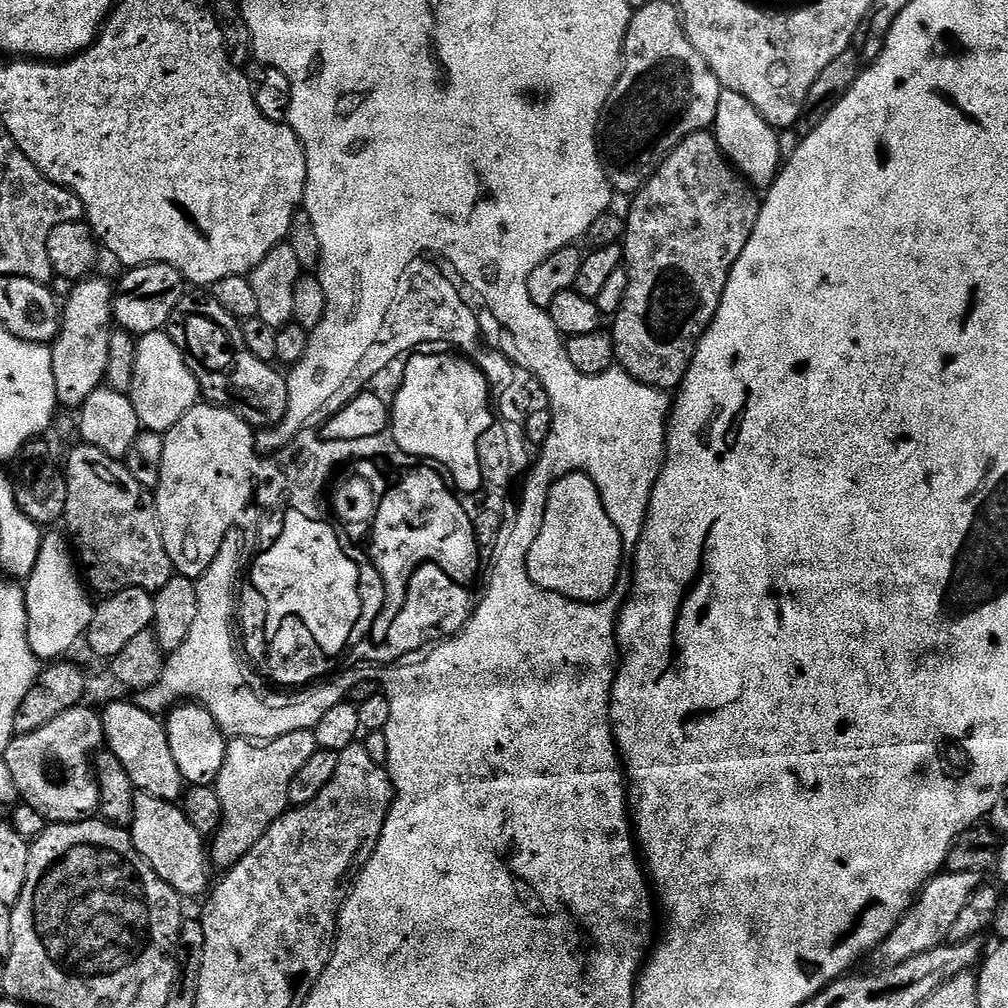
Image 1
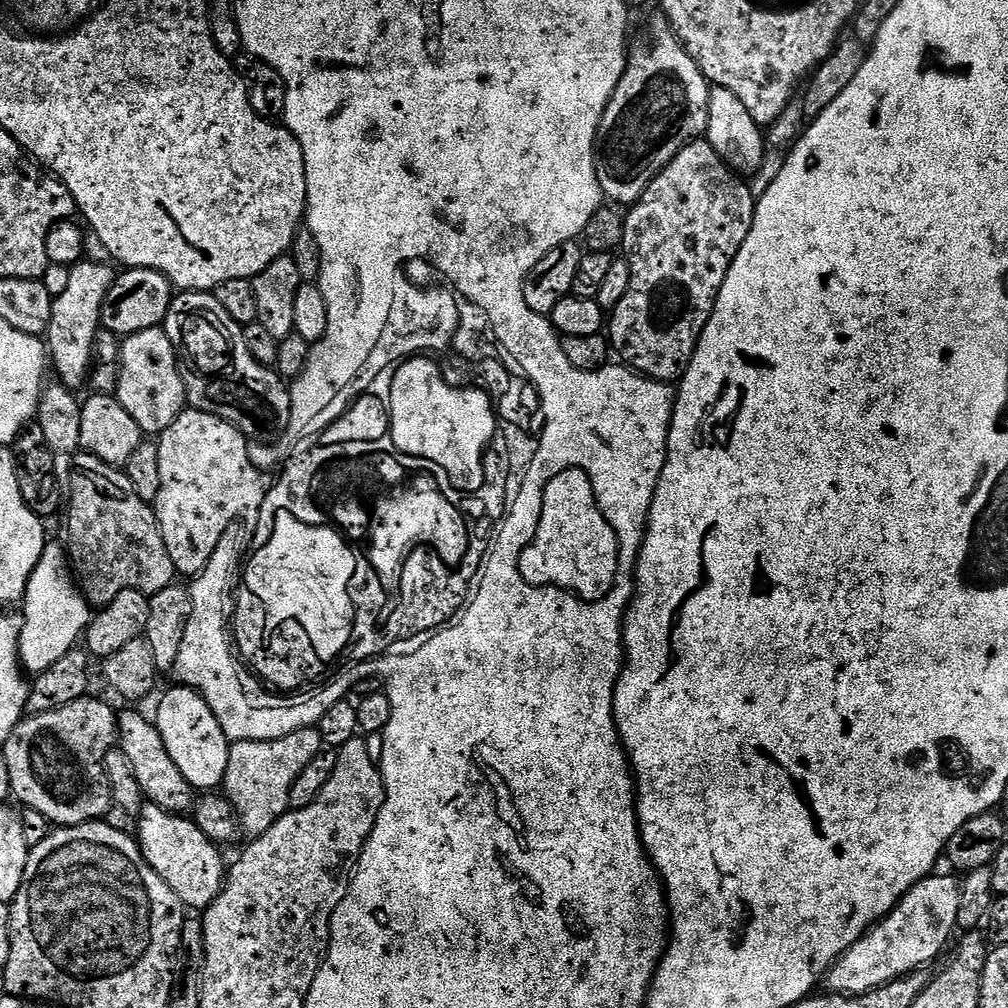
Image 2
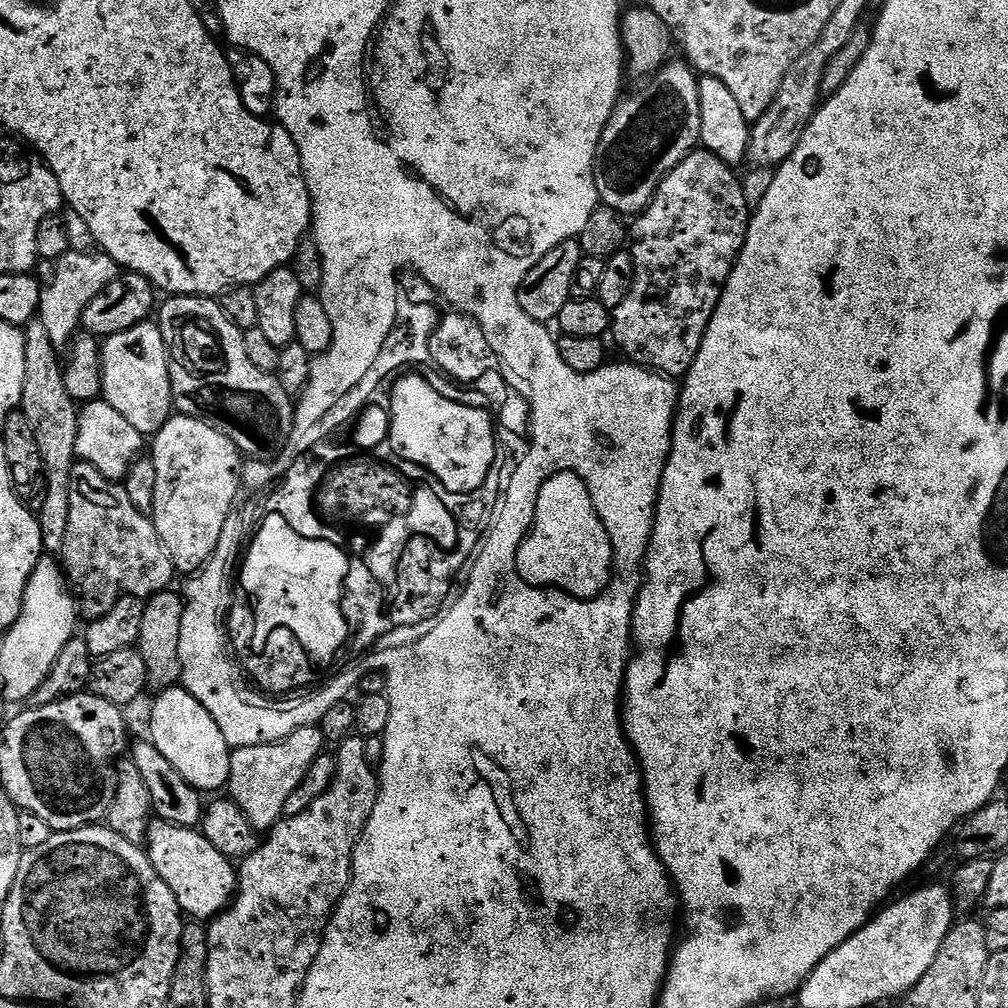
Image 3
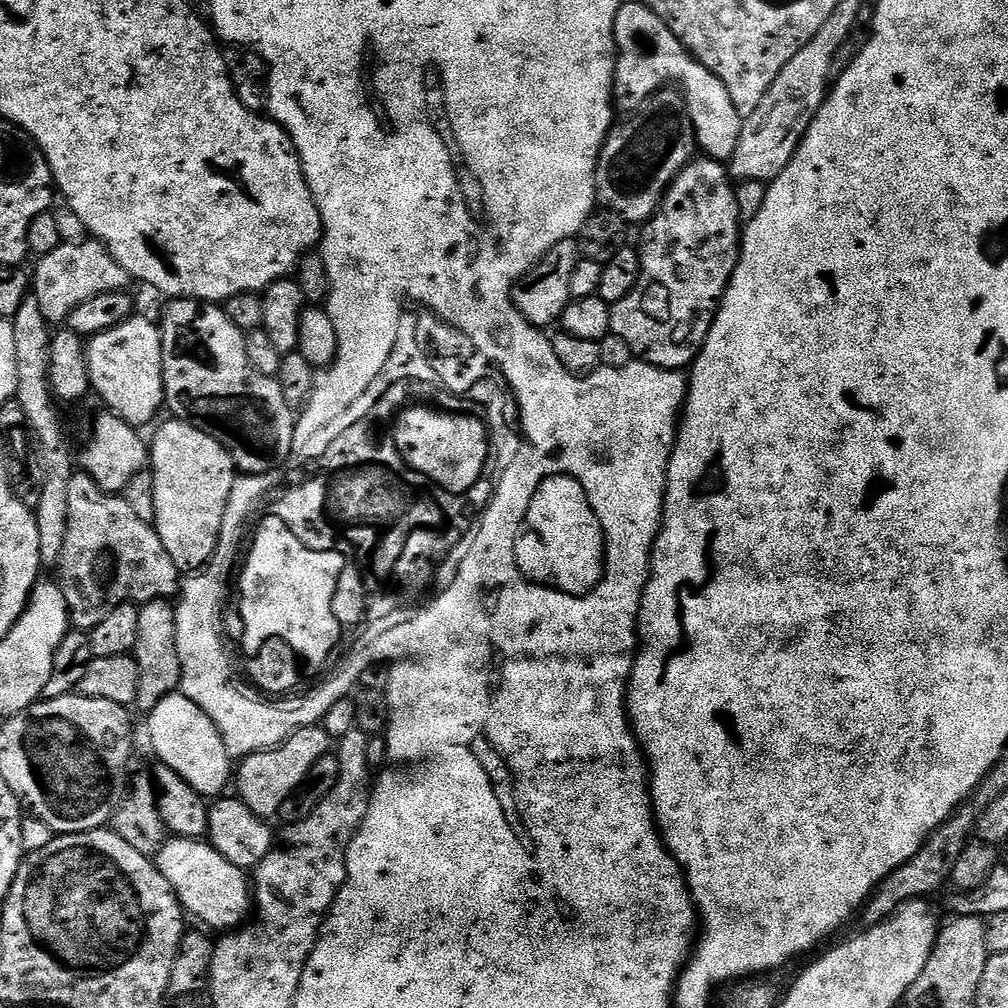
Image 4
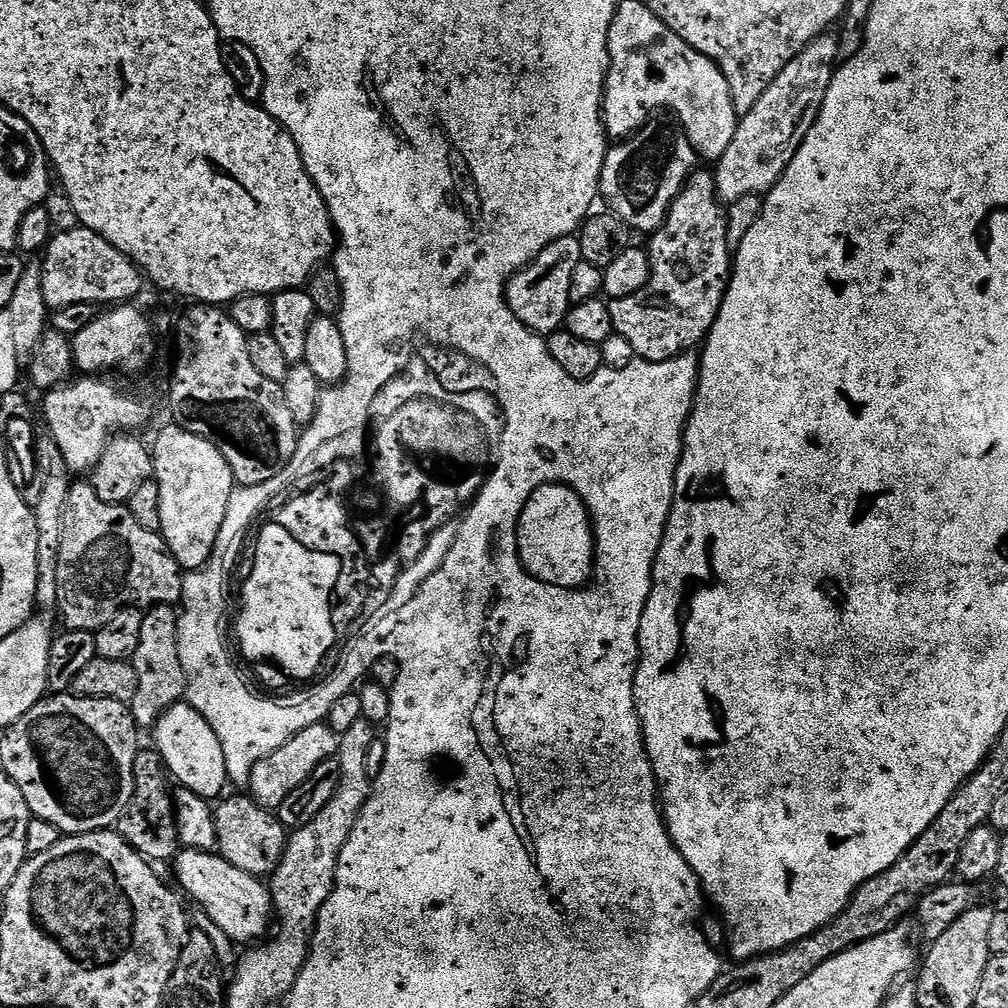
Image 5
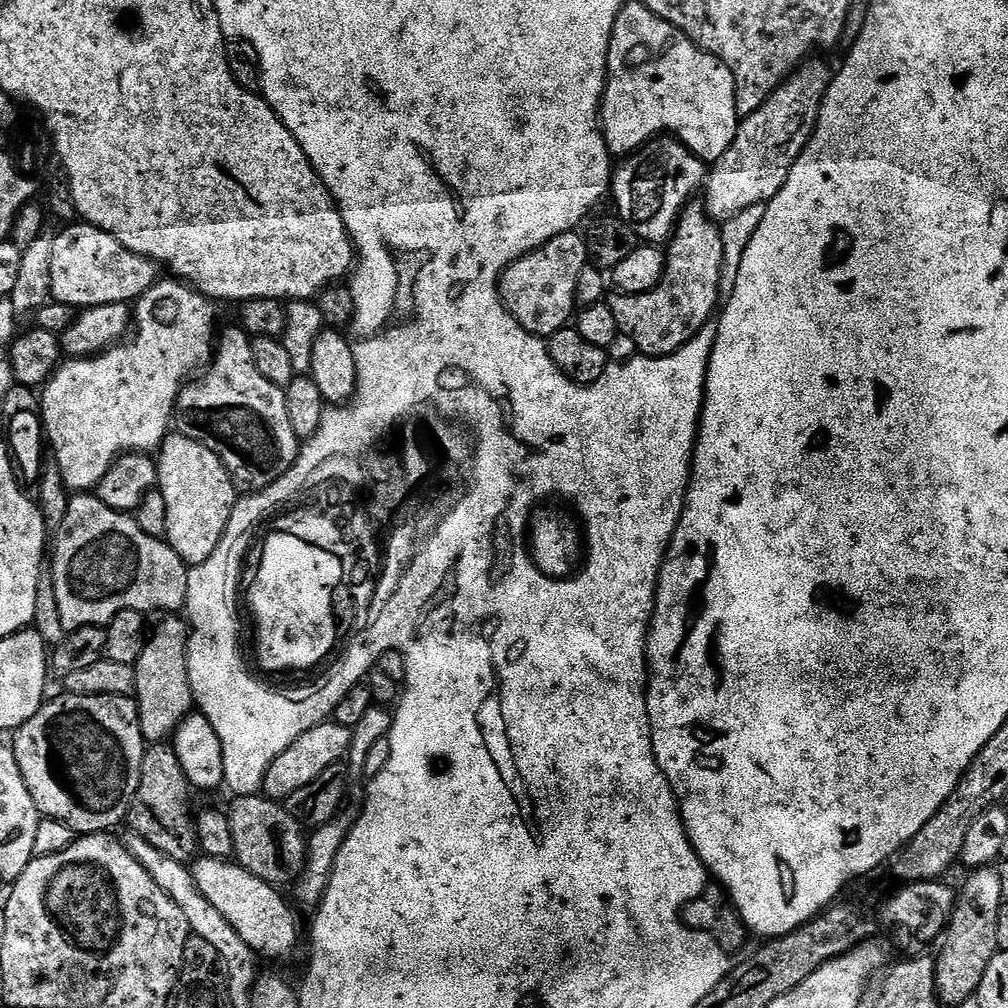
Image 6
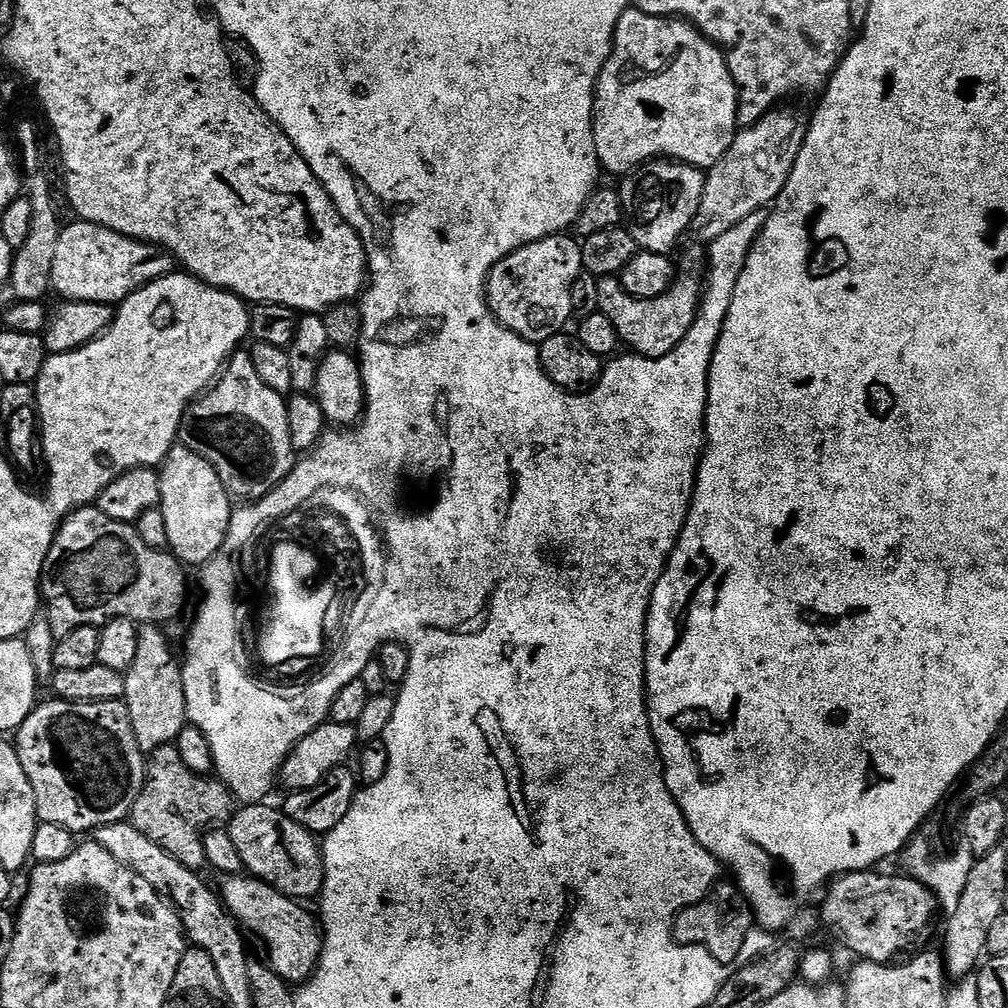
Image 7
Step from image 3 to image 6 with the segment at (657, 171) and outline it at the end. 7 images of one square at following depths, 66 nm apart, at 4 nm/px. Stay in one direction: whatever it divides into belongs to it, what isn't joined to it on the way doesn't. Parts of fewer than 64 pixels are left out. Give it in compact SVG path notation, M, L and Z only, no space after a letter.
M653 138L631 156L615 165L610 185L610 200L616 203L615 215L627 224L637 241L660 246L671 237L684 207L697 195L706 179L705 161L675 138Z

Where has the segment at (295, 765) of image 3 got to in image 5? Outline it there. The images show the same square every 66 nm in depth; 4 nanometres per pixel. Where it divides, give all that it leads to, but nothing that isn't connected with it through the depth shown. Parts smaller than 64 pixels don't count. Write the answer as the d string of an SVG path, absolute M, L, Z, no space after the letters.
M327 722L306 726L306 730L294 734L294 738L286 742L286 746L274 750L274 754L266 754L266 758L262 758L258 766L254 766L250 782L246 785L252 799L257 800L263 808L280 809L287 796L297 786L302 786L302 782L306 782L306 778L310 778L310 774L314 774L314 770L318 770L322 762L333 759L339 753L340 737L341 733L332 729Z

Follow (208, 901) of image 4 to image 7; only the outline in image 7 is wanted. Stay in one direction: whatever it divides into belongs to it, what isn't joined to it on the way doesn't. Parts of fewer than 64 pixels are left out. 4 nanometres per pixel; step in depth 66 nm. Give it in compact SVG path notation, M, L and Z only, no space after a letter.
M251 874L229 876L223 883L218 895L229 916L241 929L252 931L268 947L270 967L289 985L299 986L309 980L320 963L322 928L317 917L313 913L311 916L303 903L284 896L277 888L271 888Z

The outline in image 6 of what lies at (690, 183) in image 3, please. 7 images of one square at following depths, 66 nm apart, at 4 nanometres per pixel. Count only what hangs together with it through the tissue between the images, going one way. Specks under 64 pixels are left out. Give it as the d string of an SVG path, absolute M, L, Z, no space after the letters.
M689 202L684 207L684 213L681 214L680 220L676 223L676 228L672 231L672 235L666 244L666 255L664 258L664 277L658 282L658 286L654 286L654 290L650 290L646 294L638 294L637 296L621 296L619 294L613 295L613 300L610 300L610 307L614 318L618 322L621 333L626 337L629 336L632 339L632 344L636 347L637 353L645 356L651 356L653 358L668 358L671 357L673 352L679 352L680 347L684 344L691 342L702 329L709 327L710 321L708 320L717 311L718 305L722 300L722 292L720 296L720 275L724 272L724 252L726 253L726 245L724 243L723 231L717 226L715 221L709 219L707 212L704 210L703 203Z

